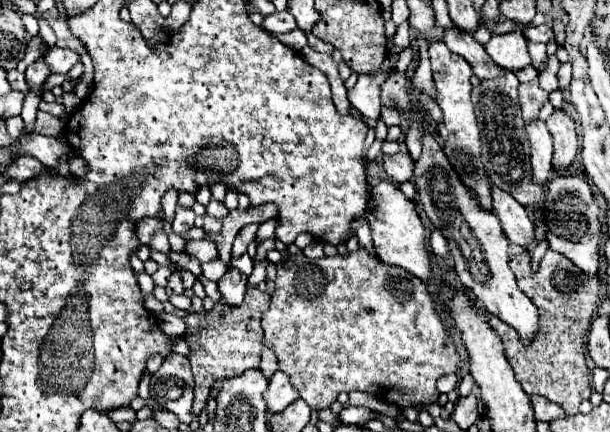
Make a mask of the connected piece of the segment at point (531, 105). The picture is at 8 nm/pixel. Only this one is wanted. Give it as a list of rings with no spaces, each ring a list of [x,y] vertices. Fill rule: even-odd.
[[[537,80],[529,84],[519,84],[519,104],[523,110],[523,120],[529,124],[531,120],[535,122],[539,118],[539,110],[543,104],[549,102],[549,94],[539,88]]]

